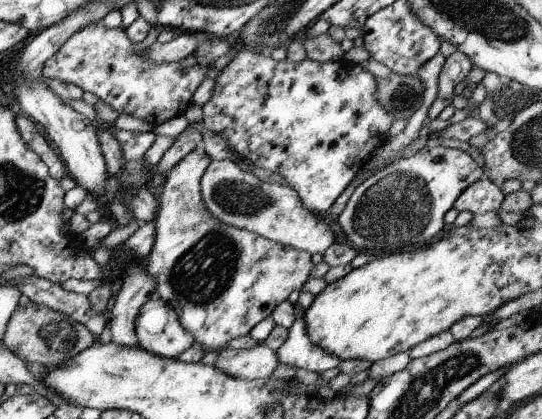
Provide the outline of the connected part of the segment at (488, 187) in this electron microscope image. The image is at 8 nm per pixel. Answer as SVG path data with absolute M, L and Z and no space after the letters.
M482 177L480 181L472 183L466 187L458 199L454 201L454 209L460 211L470 211L472 215L484 215L484 213L498 213L504 225L516 225L520 219L524 219L524 213L500 213L498 207L504 201L504 193L498 185Z

